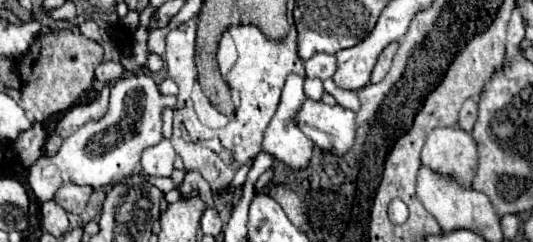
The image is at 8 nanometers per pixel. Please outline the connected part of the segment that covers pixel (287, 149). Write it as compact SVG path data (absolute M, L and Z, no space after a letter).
M290 74L284 88L282 88L282 98L280 98L280 104L276 108L276 114L274 118L270 120L268 128L266 128L266 134L264 134L264 150L274 154L280 162L288 164L290 168L296 168L296 170L302 170L308 166L310 162L310 156L312 156L312 142L304 136L304 132L296 126L296 114L300 112L302 104L306 100L306 94L304 94L304 76L298 76L298 74Z

